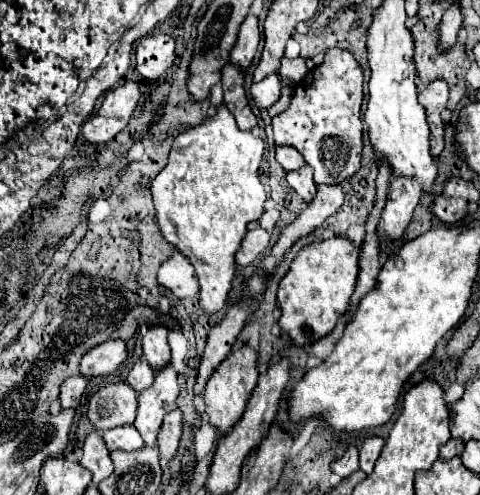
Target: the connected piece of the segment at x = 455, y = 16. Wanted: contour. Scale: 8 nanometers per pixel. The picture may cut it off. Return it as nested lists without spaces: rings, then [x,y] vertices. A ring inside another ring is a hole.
[[[450,6],[448,8],[448,14],[444,16],[444,22],[440,24],[440,34],[444,38],[444,44],[446,46],[452,46],[452,42],[456,42],[458,38],[458,30],[462,26],[462,14],[460,14],[460,6]]]

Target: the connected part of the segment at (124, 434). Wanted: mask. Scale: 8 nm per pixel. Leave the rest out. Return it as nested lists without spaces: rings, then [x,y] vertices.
[[[122,424],[122,426],[116,426],[116,428],[104,430],[102,438],[106,440],[106,446],[110,450],[122,448],[122,450],[130,450],[132,452],[132,450],[138,450],[138,448],[144,446],[140,432],[132,424]]]

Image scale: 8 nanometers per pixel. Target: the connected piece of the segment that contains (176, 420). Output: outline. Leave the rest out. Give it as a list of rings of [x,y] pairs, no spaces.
[[[176,408],[164,416],[164,422],[162,422],[162,428],[158,434],[160,458],[172,460],[176,456],[180,436],[182,436],[182,412]]]

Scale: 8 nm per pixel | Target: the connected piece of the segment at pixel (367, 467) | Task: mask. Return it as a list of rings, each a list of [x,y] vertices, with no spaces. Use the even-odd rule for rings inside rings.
[[[372,436],[372,438],[366,438],[364,440],[364,444],[360,448],[360,468],[366,474],[372,474],[374,462],[378,460],[378,456],[382,452],[382,446],[384,446],[384,440],[378,438],[378,436]]]

